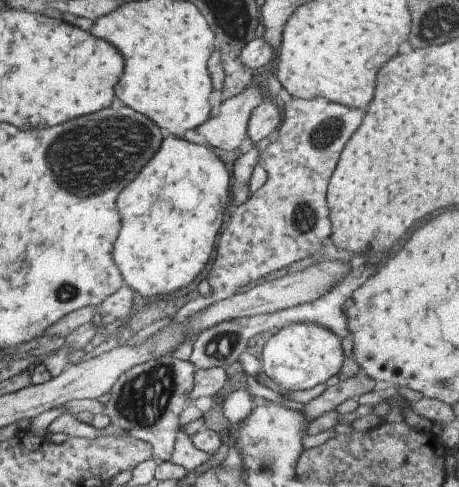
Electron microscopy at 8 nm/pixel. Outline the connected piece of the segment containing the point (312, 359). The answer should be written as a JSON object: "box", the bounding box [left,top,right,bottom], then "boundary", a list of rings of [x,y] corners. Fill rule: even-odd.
{"box":[261,323,343,390],"boundary":[[[291,323],[269,334],[262,348],[261,370],[278,387],[305,390],[336,374],[343,362],[340,338],[327,328],[313,323]]]}

